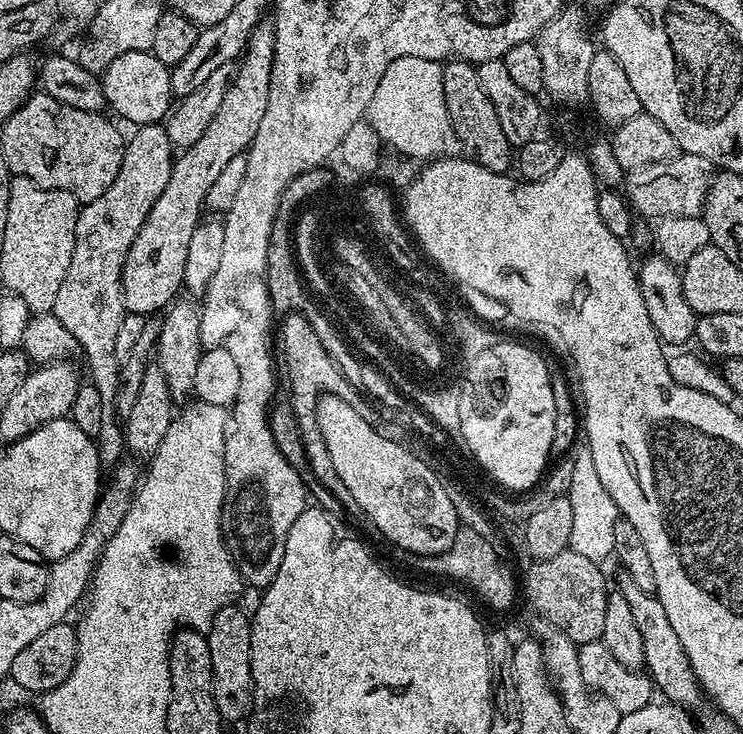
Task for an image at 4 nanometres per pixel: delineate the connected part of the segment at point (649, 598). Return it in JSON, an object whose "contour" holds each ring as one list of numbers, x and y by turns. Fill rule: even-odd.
{"contour":[[624,578,621,581,621,584,618,584,618,591,629,603,634,622,642,634,644,665,647,675,652,677,655,691,659,695,661,692,664,695,661,697,669,704,692,706,696,699,701,699,702,689,690,666,690,658,686,658,686,649,682,647,678,633,675,632,674,626,670,626,670,618,666,614,666,609,653,593,642,590,630,579]]}

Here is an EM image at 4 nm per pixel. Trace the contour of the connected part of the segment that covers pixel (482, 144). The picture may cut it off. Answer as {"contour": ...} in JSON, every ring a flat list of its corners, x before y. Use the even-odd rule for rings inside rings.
{"contour":[[453,58,443,65,443,72,442,87,445,91,446,106,449,108,461,149,486,170,497,174,507,173,514,164,514,145,502,131,498,113,494,111,490,98,486,98,486,90,482,90,477,65]]}

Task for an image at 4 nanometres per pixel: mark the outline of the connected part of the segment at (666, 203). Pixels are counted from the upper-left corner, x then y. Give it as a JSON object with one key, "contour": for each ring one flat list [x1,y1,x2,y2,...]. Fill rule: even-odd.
{"contour":[[680,152,666,162,651,164,649,168,625,175,622,192,630,201,631,207,649,221,655,222,666,216,698,216,703,213,708,187,712,184,714,166,698,154]]}

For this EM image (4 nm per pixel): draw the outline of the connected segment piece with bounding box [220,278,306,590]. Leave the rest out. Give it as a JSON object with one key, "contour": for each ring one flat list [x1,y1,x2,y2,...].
{"contour":[[252,278,241,283,234,295,241,317,237,320,234,331,228,335,226,347,238,366,240,381,238,394,230,405,230,415,227,417,224,430,224,505,220,515,220,532,224,536,228,553,240,570,241,581,247,587,249,584,250,587,256,588,255,590,263,590,270,582,274,582,274,574,278,574,278,566,282,566,282,554,286,550,290,526,294,526,294,518,298,518,298,514,302,514,306,507,306,489,302,478,298,478,290,462,282,458,282,450,278,450,268,429,268,414,277,395,276,368,272,365,274,307,268,296,268,288,263,279]]}

